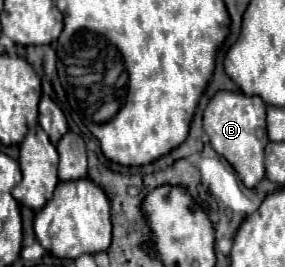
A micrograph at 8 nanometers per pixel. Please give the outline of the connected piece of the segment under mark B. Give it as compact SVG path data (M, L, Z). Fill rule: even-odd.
M218 90L204 110L204 132L208 134L212 148L234 166L244 186L254 188L264 178L264 148L268 144L268 130L266 104L260 96Z

